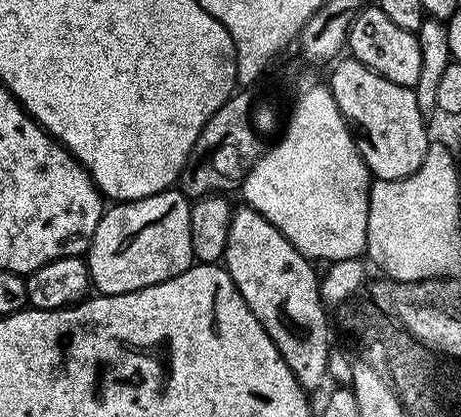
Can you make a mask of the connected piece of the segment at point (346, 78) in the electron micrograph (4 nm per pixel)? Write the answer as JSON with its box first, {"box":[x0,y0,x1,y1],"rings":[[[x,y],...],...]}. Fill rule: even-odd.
{"box":[329,59,429,181],"rings":[[[339,59],[334,62],[329,88],[337,107],[348,122],[367,141],[358,142],[359,154],[372,174],[380,181],[405,179],[421,167],[427,154],[429,136],[425,115],[417,107],[417,95],[409,85],[398,85],[365,67],[354,59]]]}

